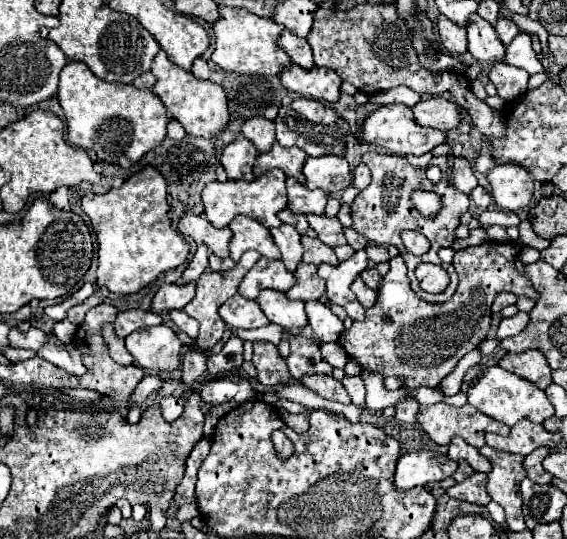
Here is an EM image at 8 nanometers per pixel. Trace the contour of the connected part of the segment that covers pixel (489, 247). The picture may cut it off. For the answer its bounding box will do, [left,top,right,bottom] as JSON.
[338,219,550,389]

